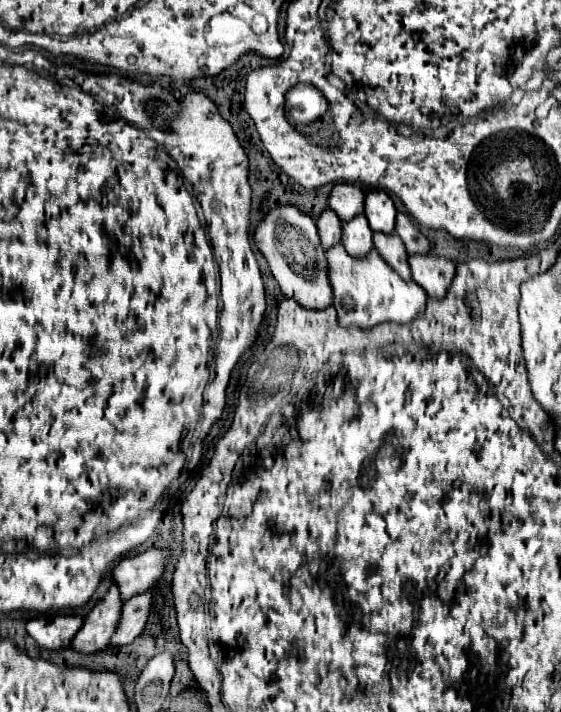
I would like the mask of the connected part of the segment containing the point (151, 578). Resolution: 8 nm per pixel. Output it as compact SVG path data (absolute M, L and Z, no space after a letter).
M149 548L139 556L123 558L113 568L113 578L121 588L121 596L127 600L143 590L149 590L165 572L165 562L171 556L169 548Z

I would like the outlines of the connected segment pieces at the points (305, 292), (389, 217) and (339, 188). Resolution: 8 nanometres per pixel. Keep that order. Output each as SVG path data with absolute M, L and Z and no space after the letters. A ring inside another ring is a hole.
M295 206L275 208L265 216L263 224L257 226L255 242L265 254L269 268L287 298L293 298L311 310L331 306L333 290L327 278L327 250L321 246L315 218L299 212Z
M369 190L365 194L365 216L375 232L391 234L395 230L395 204L383 190Z
M339 182L331 190L329 208L335 210L343 222L349 222L351 218L355 218L355 214L363 212L363 194L365 192L359 186Z

